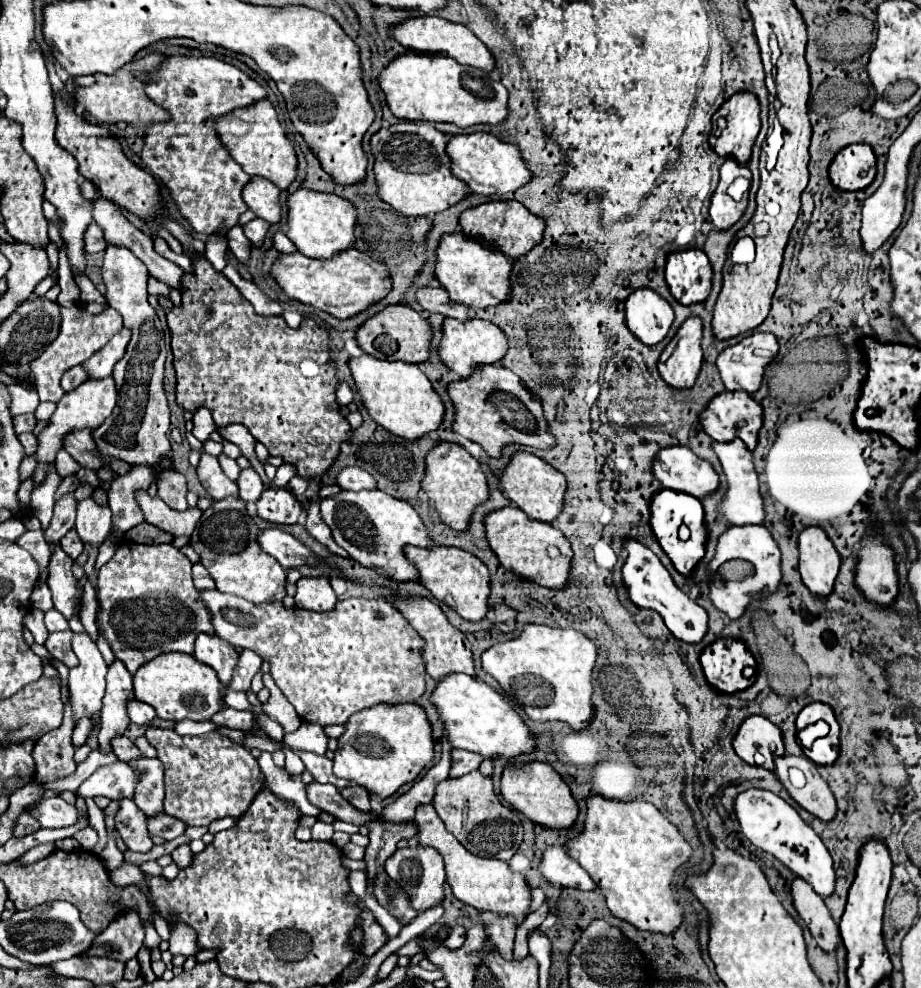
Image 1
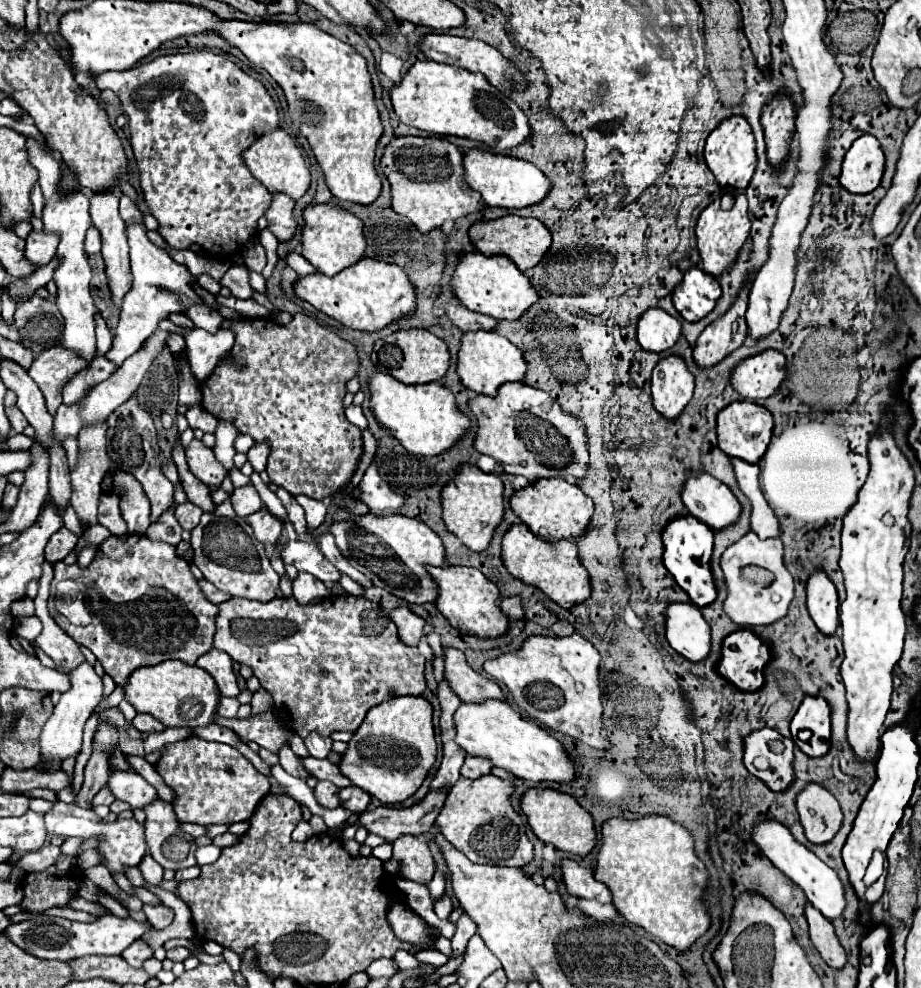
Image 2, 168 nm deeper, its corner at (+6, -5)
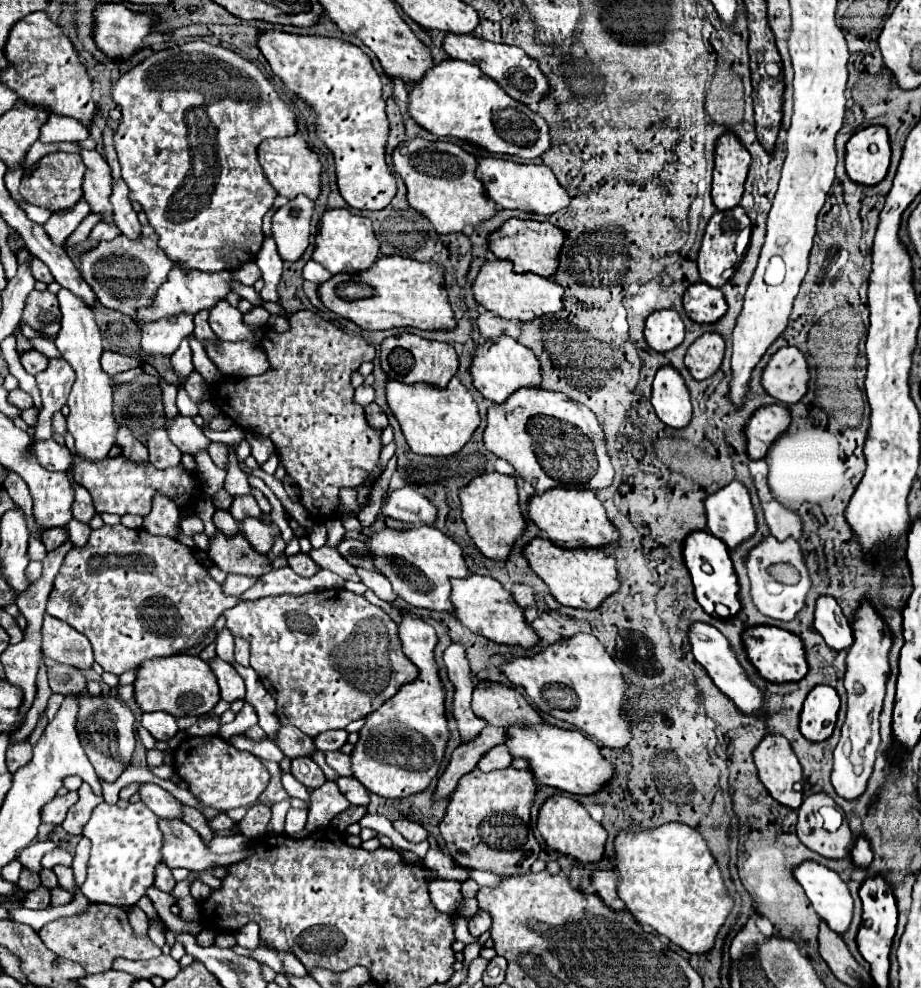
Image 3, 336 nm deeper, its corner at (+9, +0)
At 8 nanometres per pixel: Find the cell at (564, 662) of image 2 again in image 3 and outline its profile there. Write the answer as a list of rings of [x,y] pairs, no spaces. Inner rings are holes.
[[[577,633],[569,639],[543,647],[531,657],[507,659],[501,671],[515,687],[525,689],[531,705],[537,711],[575,725],[599,745],[617,749],[629,743],[629,721],[621,711],[625,679],[611,661],[611,655],[593,635]]]

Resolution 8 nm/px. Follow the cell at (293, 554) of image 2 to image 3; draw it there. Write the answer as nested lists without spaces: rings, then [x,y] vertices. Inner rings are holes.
[[[329,545],[319,547],[319,549],[311,549],[307,555],[309,555],[321,569],[329,569],[329,571],[337,573],[339,577],[347,579],[347,581],[359,581],[353,565],[347,563],[347,561],[337,553],[337,549],[333,549],[333,547],[329,547]]]

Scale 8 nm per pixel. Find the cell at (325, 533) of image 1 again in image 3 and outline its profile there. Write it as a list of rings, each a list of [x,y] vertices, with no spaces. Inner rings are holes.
[[[357,567],[357,575],[361,577],[361,581],[363,581],[379,599],[391,603],[391,601],[397,597],[397,595],[393,593],[393,589],[391,589],[391,583],[389,583],[383,575],[373,573],[373,571],[365,571],[365,569],[361,569],[361,567]]]

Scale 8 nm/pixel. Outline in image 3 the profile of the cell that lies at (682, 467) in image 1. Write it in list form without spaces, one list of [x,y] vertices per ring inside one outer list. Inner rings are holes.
[[[737,481],[707,495],[705,515],[707,529],[729,549],[735,549],[741,541],[749,539],[757,529],[749,493]]]

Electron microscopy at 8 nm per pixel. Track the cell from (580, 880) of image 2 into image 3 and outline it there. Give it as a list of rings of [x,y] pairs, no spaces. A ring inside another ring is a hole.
[[[601,869],[593,871],[591,885],[597,891],[597,895],[601,897],[601,901],[605,905],[609,905],[611,909],[623,909],[625,907],[617,895],[617,889],[615,889],[615,871],[601,871]]]

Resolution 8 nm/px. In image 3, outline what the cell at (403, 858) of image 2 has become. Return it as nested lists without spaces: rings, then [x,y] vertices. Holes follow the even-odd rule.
[[[399,819],[393,823],[393,827],[411,843],[421,843],[429,837],[429,833],[415,821],[409,821],[409,819]]]

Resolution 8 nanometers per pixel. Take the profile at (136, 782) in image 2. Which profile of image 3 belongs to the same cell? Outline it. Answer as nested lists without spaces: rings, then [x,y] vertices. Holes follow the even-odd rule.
[[[141,783],[139,785],[141,801],[161,819],[179,819],[181,817],[181,803],[163,787],[155,783]]]

